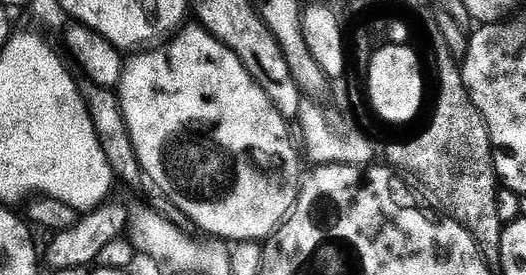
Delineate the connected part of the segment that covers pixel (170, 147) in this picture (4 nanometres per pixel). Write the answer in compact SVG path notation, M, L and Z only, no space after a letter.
M188 27L182 28L178 35L174 38L176 39L175 43L168 47L167 53L147 53L151 51L143 51L138 55L140 57L135 57L126 62L126 65L123 68L123 82L117 87L117 96L119 99L119 106L123 109L123 122L127 124L127 130L129 135L133 139L133 147L137 151L137 159L141 163L143 170L147 172L154 180L157 182L157 187L161 187L161 191L165 191L165 195L169 200L176 205L179 210L191 220L192 226L197 230L204 229L207 233L212 233L215 237L224 237L225 240L231 241L230 243L238 242L266 242L274 233L279 232L280 227L283 225L283 222L290 217L291 212L295 209L295 205L299 202L299 192L303 188L303 178L305 176L305 168L303 169L303 161L299 158L299 149L295 146L295 141L291 138L291 129L289 126L288 118L282 117L277 111L277 107L269 99L269 95L265 95L263 88L258 85L253 79L253 75L249 75L249 71L245 67L245 63L241 63L241 59L237 59L237 55L229 47L225 47L220 43L219 40L214 37L211 33L207 32L206 29L202 27L194 27L195 29L187 29Z

